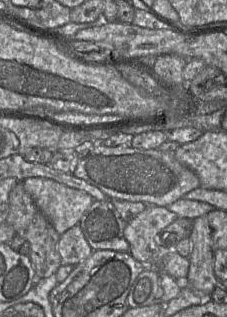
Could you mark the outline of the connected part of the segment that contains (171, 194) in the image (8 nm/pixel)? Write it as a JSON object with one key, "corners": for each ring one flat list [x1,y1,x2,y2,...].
{"corners":[[103,142,86,144,76,151,78,164,74,175,99,188,109,199,167,207,188,192,201,187,197,175,177,161,174,152,110,147]]}

